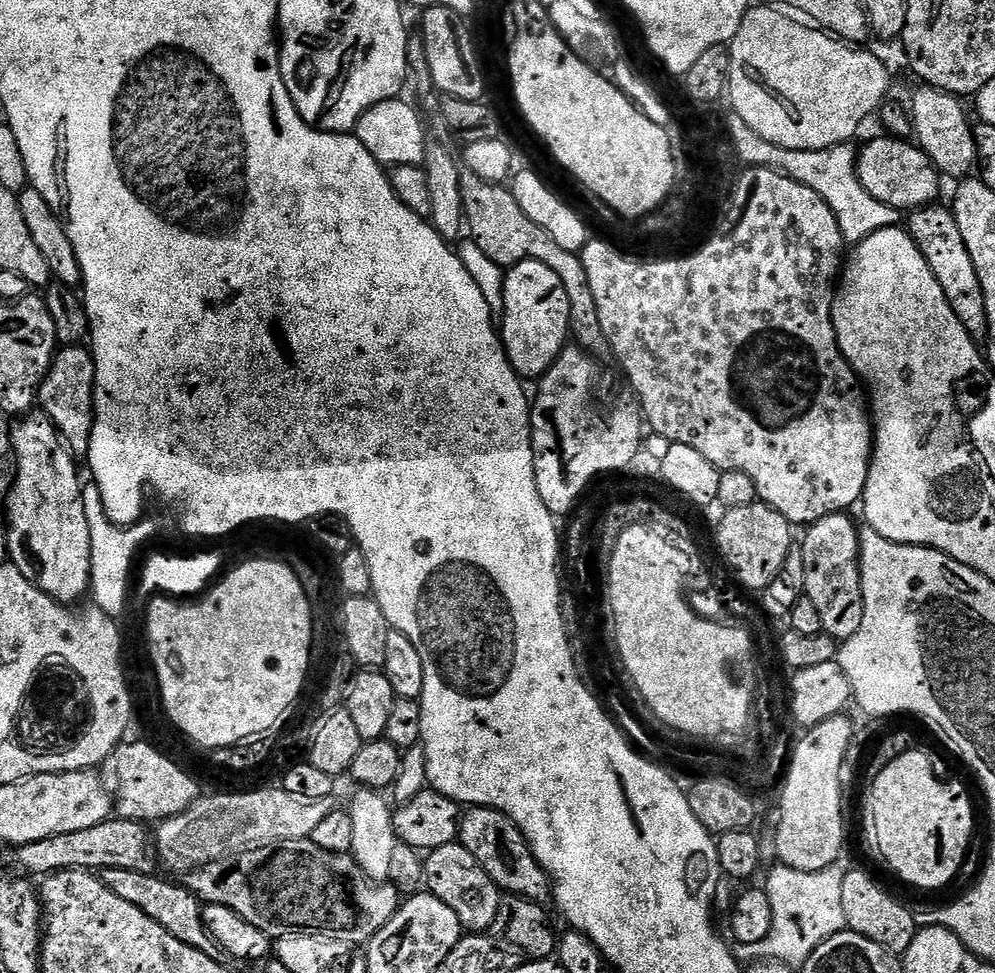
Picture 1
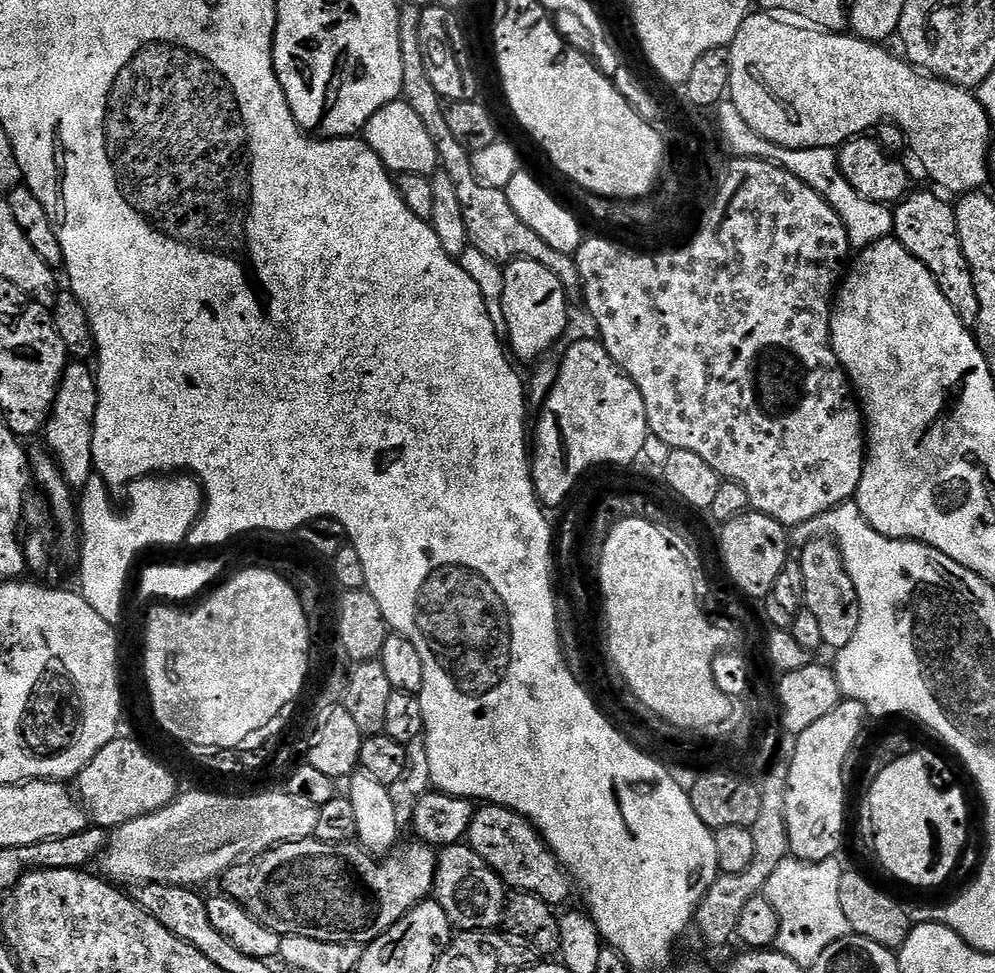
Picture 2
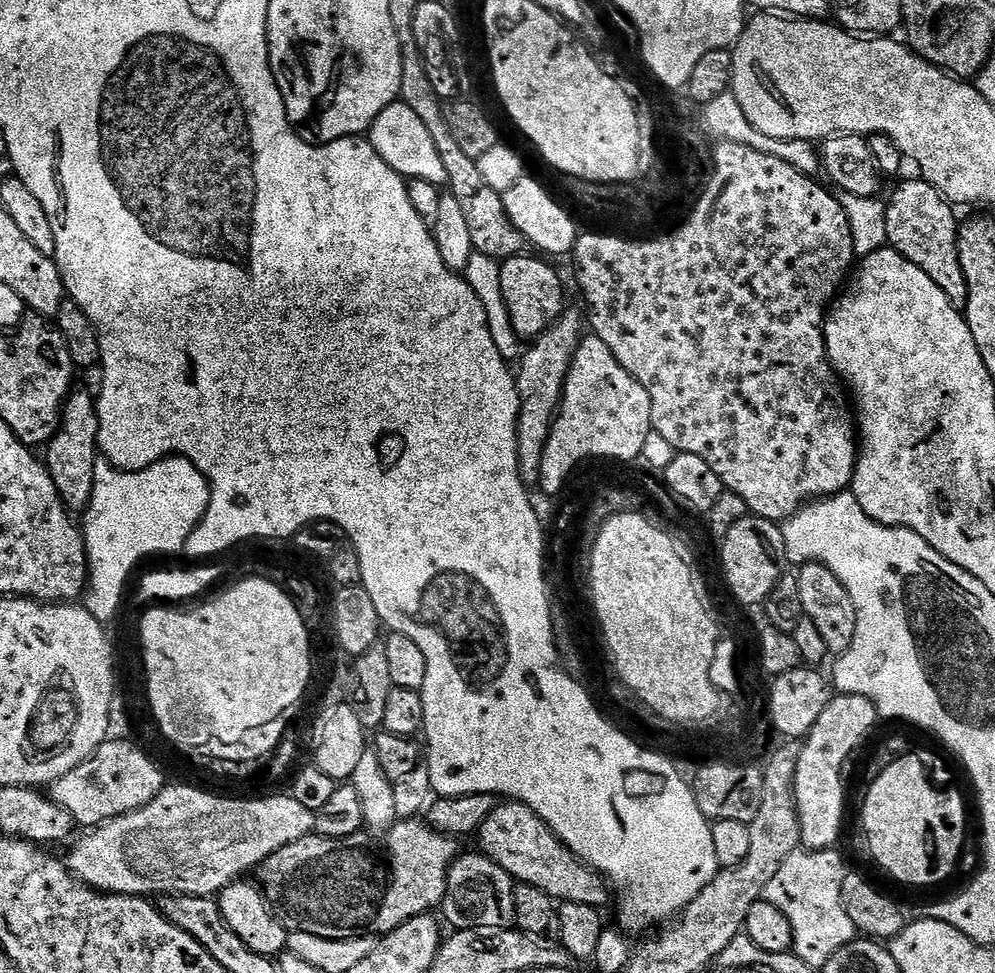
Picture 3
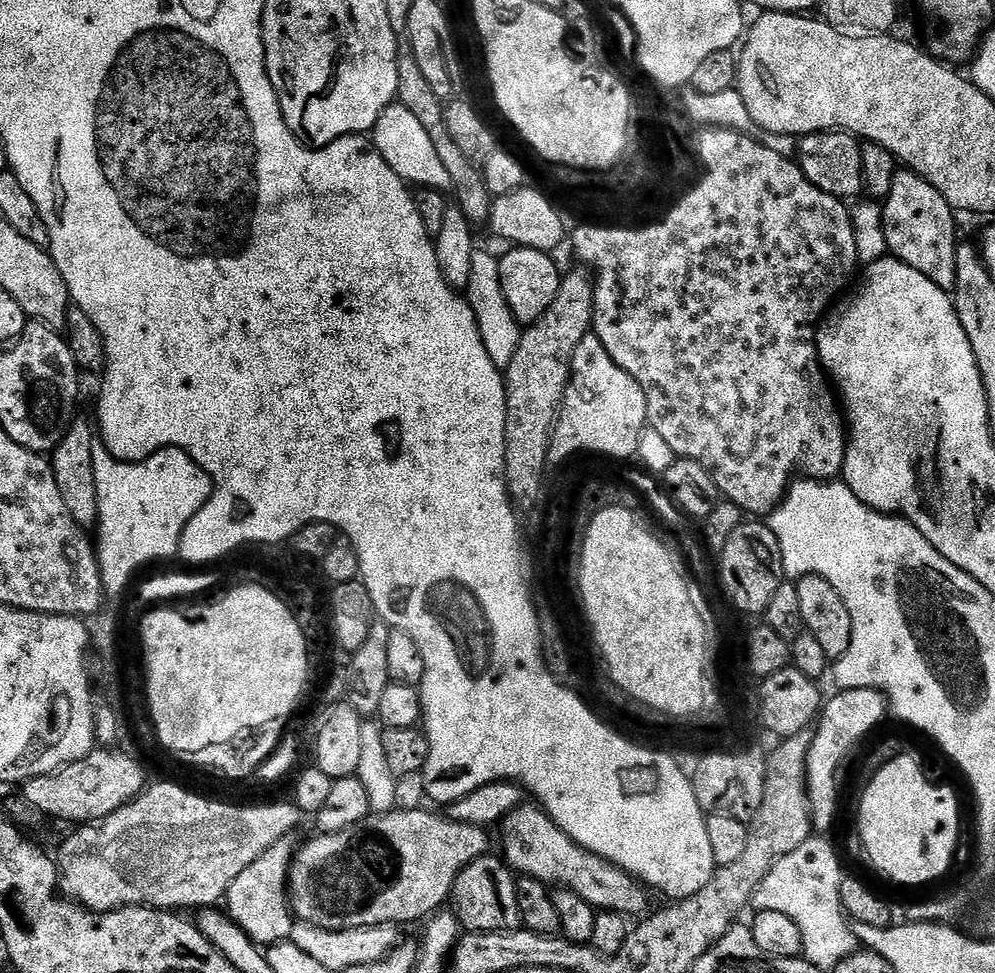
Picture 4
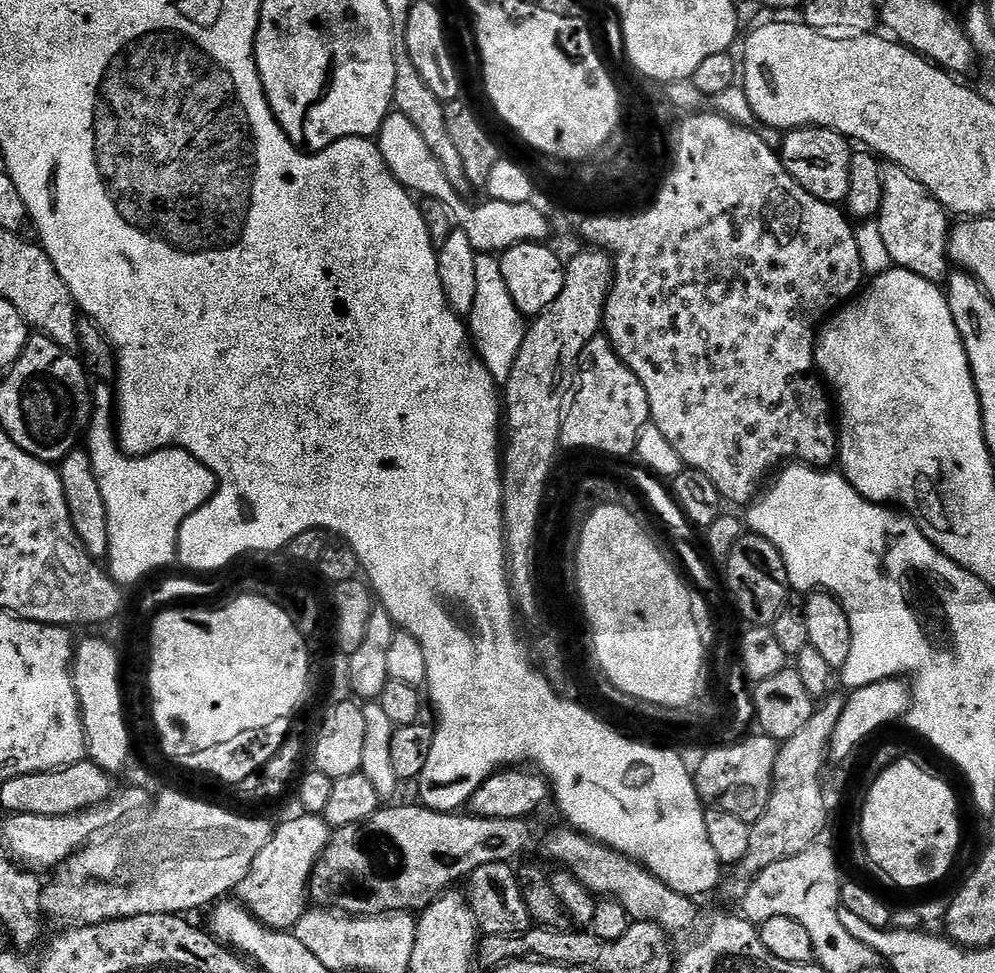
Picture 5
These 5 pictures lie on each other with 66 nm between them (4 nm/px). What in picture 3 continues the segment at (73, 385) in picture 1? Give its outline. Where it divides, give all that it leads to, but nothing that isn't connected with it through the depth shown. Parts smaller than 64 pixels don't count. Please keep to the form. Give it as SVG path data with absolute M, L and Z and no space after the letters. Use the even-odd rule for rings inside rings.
M73 390L68 393L60 414L60 430L48 441L44 461L54 478L55 488L69 511L88 507L94 490L94 466L100 458L100 423L93 393Z

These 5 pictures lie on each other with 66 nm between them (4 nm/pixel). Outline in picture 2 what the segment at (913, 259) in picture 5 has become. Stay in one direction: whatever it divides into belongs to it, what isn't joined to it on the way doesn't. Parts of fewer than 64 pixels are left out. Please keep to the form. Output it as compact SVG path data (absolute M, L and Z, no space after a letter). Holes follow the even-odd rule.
M916 192L904 197L895 205L892 217L894 218L894 239L938 282L942 294L946 294L946 302L954 306L954 314L962 318L962 322L969 326L975 325L978 318L978 293L974 290L974 274L970 274L970 266L966 262L966 254L962 254L962 242L958 238L956 225L956 210L951 203L943 200L943 195L932 192Z

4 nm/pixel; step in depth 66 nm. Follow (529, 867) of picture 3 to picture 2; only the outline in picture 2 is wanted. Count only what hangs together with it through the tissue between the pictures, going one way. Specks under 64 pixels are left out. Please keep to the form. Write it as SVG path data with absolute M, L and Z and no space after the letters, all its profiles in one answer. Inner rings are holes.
M490 803L477 807L466 842L509 889L540 896L553 906L561 906L574 896L574 881L568 869L548 849L538 829L513 808Z

